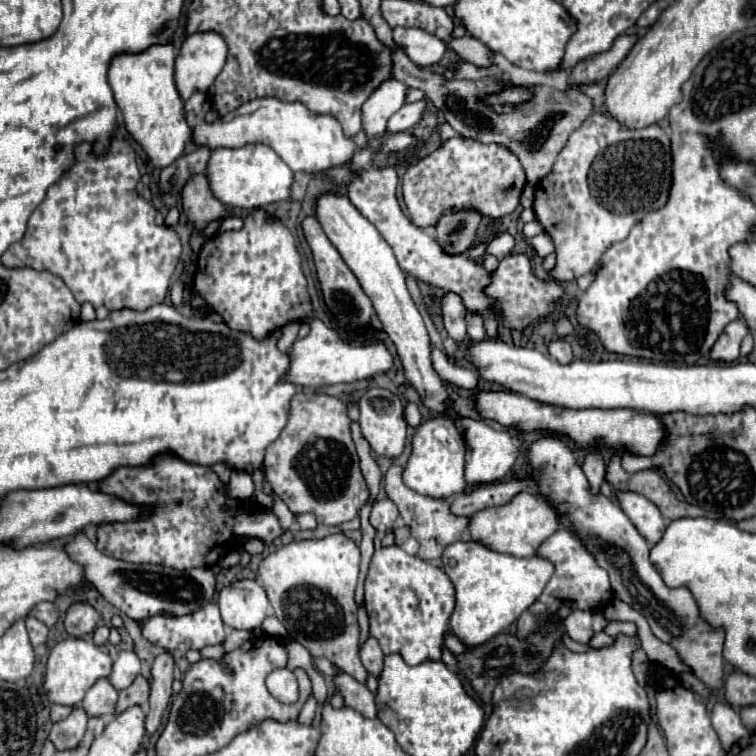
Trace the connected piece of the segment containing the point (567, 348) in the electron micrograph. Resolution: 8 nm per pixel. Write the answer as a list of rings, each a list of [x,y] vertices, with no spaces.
[[[557,339],[557,341],[553,341],[553,343],[549,345],[549,355],[551,355],[555,361],[559,361],[559,363],[571,363],[571,361],[573,361],[571,345],[569,345],[567,341],[561,341],[561,339]]]

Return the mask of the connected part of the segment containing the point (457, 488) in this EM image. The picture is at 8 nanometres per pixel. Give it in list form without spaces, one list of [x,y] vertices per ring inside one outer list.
[[[433,417],[415,429],[411,439],[411,455],[403,467],[403,481],[409,489],[413,489],[419,495],[429,495],[435,499],[459,495],[467,487],[463,469],[465,469],[465,441],[463,435],[455,429],[451,419]]]

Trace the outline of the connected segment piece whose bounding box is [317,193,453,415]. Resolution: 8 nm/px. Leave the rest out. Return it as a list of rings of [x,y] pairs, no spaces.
[[[327,193],[317,199],[317,219],[323,225],[327,237],[331,243],[339,249],[343,261],[349,265],[349,269],[359,279],[365,295],[371,299],[377,317],[383,325],[383,331],[389,335],[389,339],[395,343],[399,361],[403,365],[405,379],[417,389],[421,403],[439,415],[447,415],[447,411],[453,407],[453,401],[449,397],[449,391],[445,389],[443,379],[435,373],[431,363],[431,339],[425,329],[423,317],[411,299],[411,293],[407,291],[407,275],[395,261],[395,255],[387,241],[379,235],[375,225],[371,225],[349,201],[347,195],[339,193]]]

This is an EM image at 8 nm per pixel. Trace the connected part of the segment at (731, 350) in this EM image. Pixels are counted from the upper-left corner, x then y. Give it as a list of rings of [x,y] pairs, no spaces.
[[[741,319],[731,321],[723,329],[723,333],[719,335],[719,339],[713,345],[713,349],[711,349],[711,361],[725,361],[725,363],[737,361],[737,357],[740,356],[743,337],[747,333],[749,333],[749,329],[747,329],[747,325]]]

